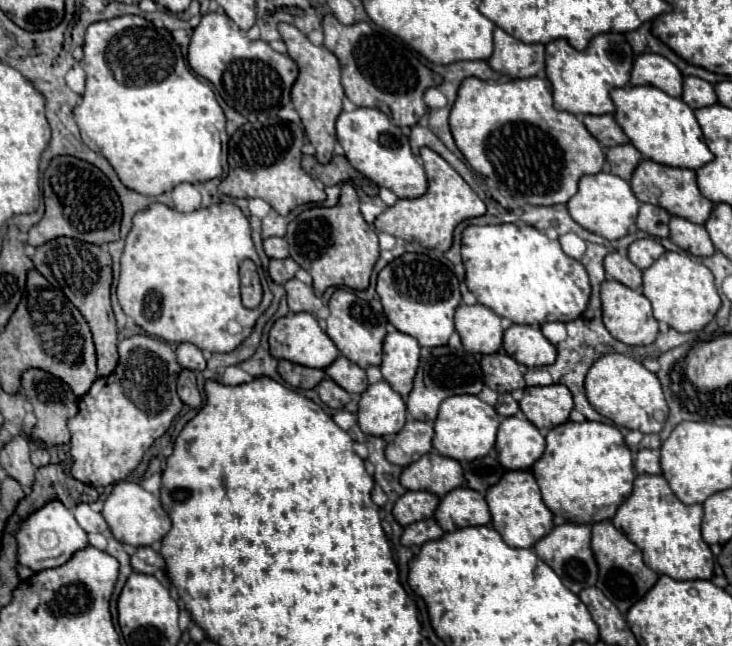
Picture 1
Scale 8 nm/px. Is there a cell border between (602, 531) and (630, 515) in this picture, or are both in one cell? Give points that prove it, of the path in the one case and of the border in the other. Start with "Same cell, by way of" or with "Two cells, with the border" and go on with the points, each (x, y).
Two cells, with the border (612, 521), (633, 544), (636, 544), (641, 549), (645, 564), (659, 575)

